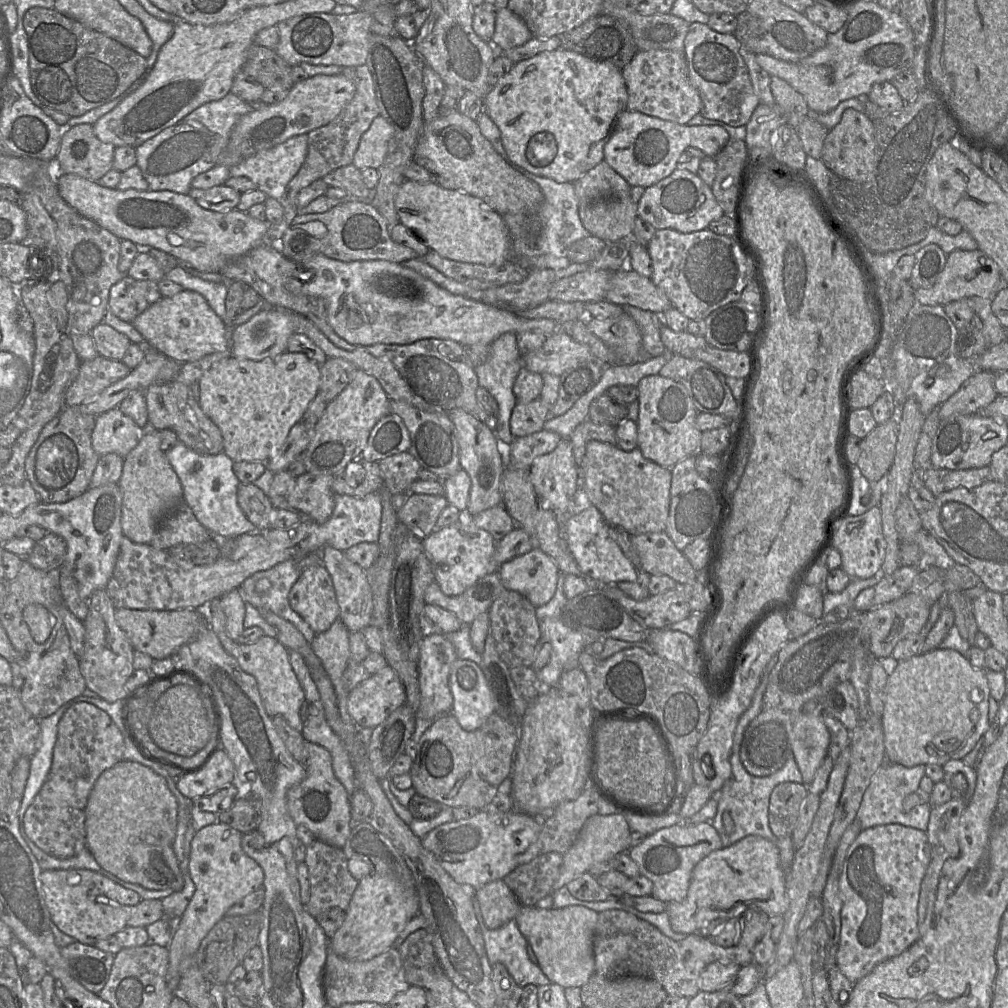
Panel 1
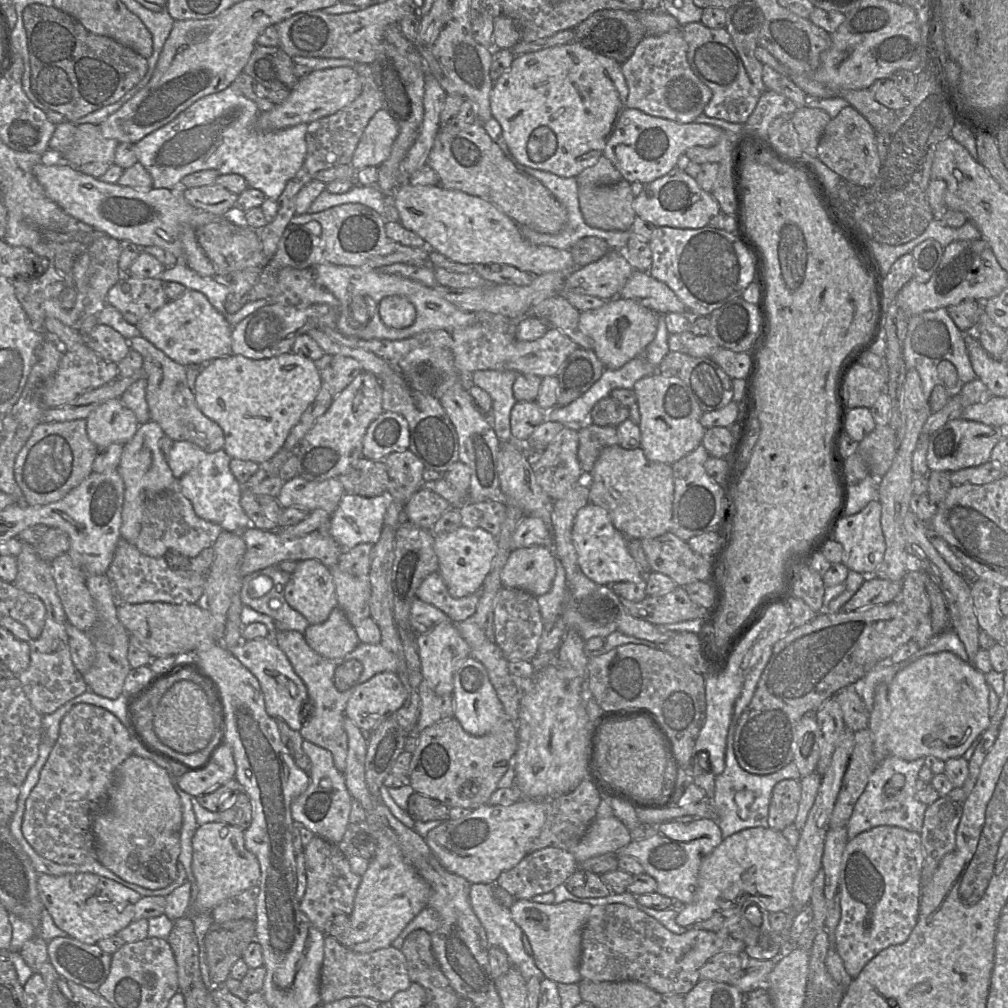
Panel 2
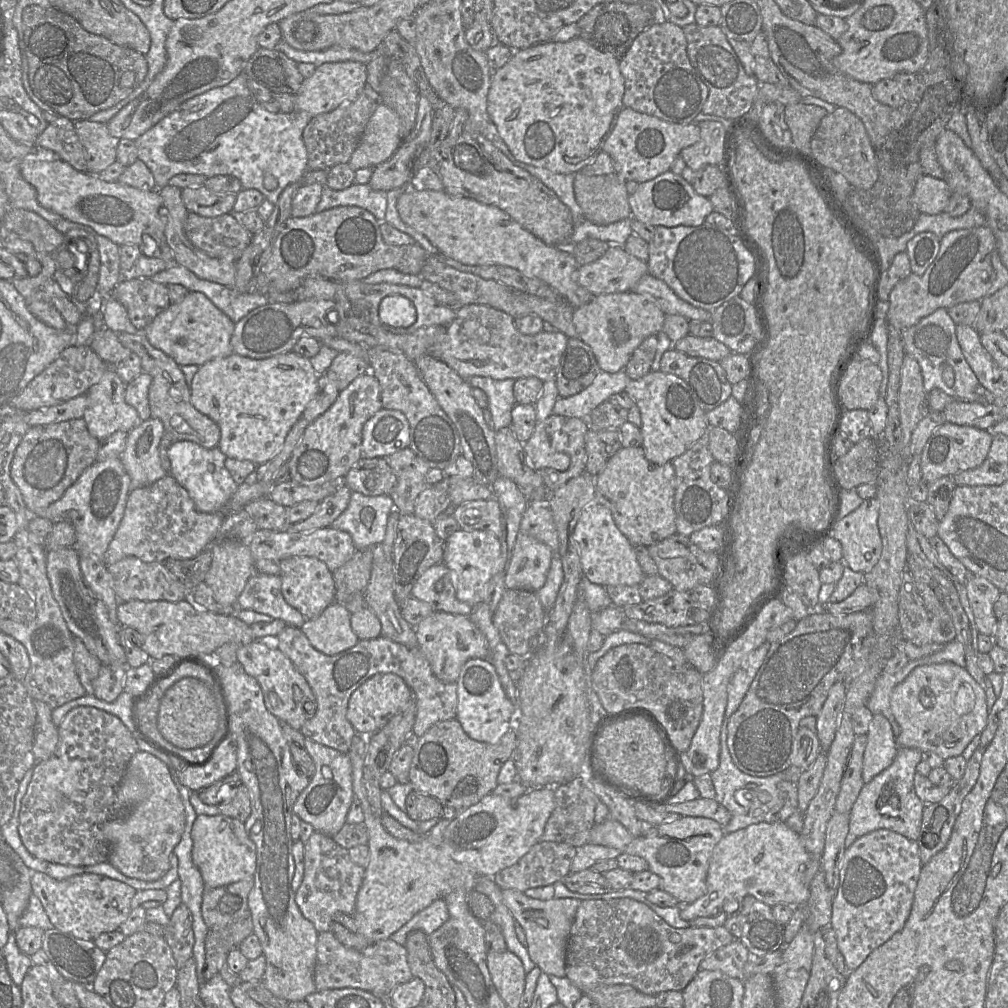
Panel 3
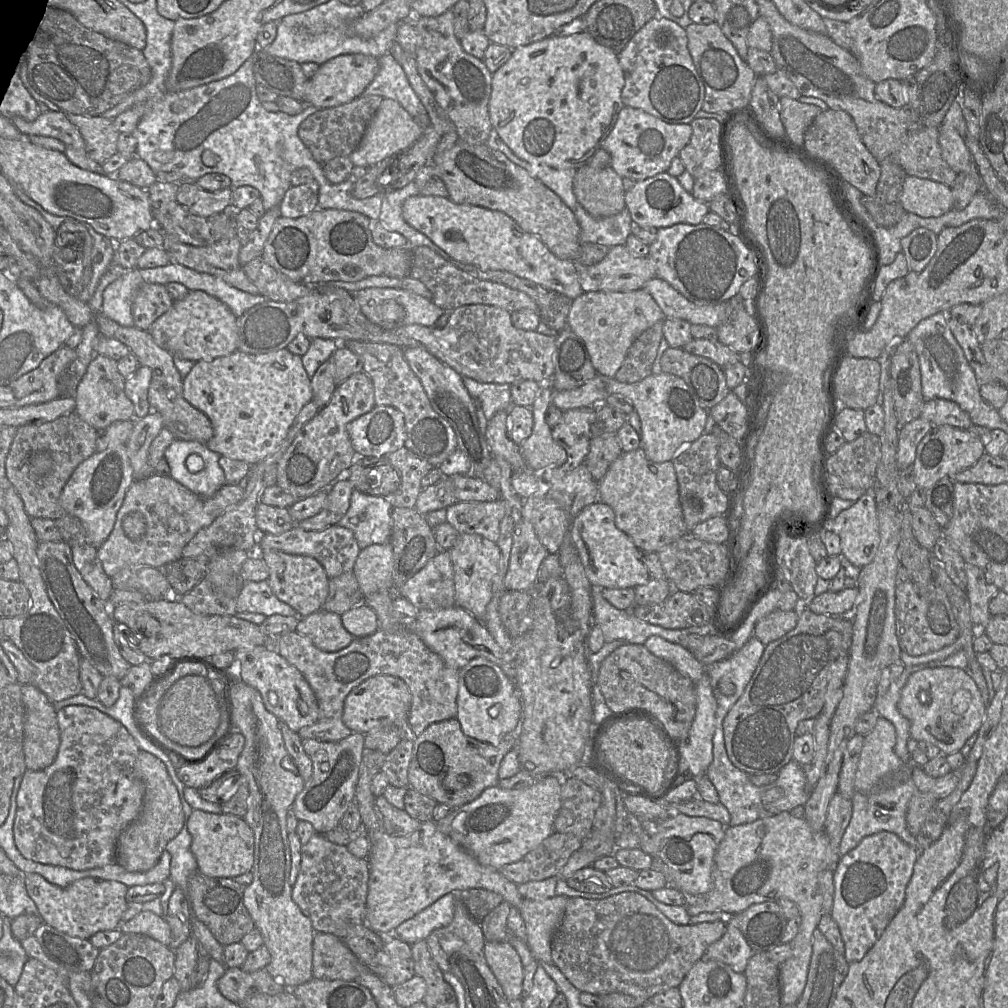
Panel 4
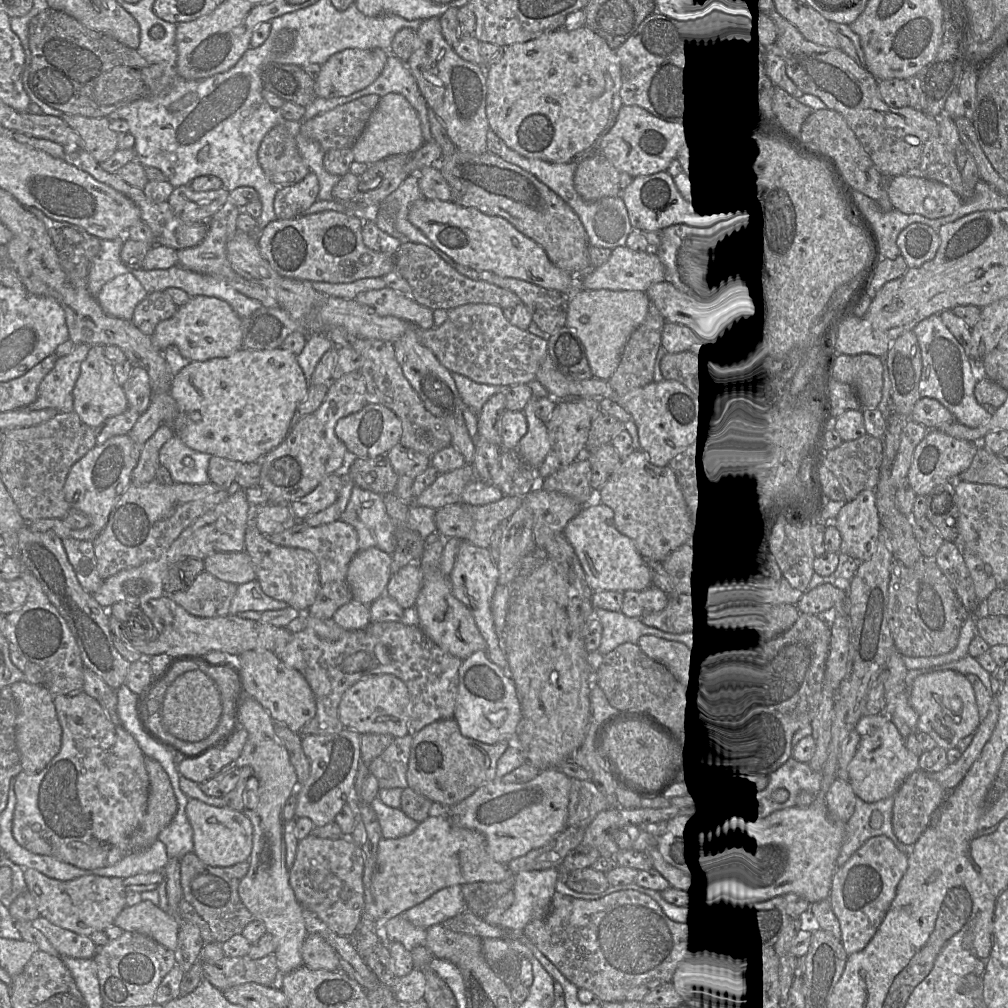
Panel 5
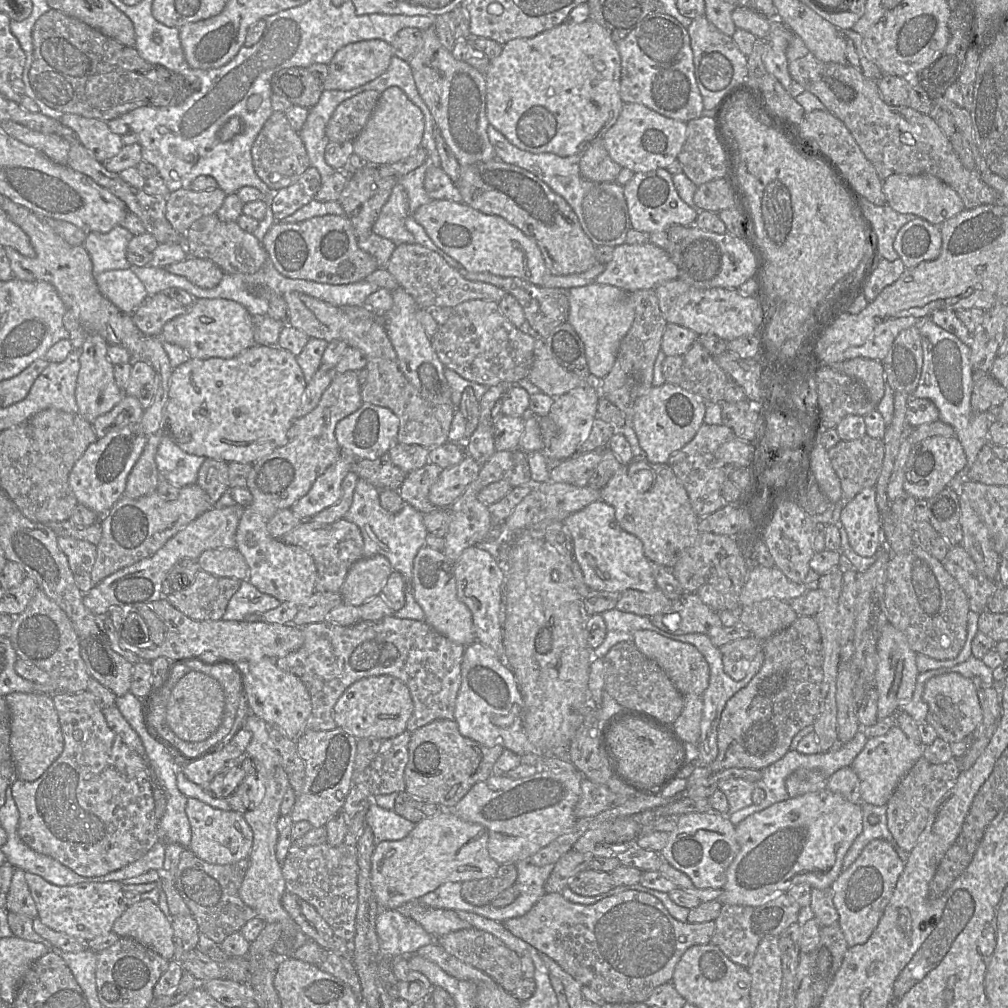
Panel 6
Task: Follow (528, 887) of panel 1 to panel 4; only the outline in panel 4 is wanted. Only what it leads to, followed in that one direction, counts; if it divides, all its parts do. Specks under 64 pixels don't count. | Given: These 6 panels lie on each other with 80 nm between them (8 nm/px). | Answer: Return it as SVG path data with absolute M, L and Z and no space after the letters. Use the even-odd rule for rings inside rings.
M554 832L522 859L498 870L515 884L557 876L581 844L582 839L574 834Z

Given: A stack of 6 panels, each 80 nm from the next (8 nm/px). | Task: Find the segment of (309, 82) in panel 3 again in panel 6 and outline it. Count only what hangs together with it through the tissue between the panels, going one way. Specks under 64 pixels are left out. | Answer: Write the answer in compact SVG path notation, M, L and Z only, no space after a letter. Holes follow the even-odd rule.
M374 39L340 49L328 64L324 90L349 91L369 83L388 69L393 57L390 43Z

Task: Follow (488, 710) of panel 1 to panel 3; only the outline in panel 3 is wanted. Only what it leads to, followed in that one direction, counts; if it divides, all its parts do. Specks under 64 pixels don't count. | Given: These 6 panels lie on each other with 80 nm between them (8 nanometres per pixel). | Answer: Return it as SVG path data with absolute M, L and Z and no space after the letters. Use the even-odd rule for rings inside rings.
M472 658L461 668L457 683L457 717L465 733L472 739L497 743L513 726L517 706L505 694L494 665L489 659Z

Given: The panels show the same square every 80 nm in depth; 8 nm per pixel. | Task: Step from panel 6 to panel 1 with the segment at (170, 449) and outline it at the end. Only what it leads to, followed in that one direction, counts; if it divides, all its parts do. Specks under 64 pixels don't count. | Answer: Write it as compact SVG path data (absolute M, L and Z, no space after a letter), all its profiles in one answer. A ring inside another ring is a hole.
M179 441L165 454L181 481L183 501L213 537L238 538L243 534L257 531L238 504L237 492L240 481L233 470L234 461L224 451L216 455L200 454Z

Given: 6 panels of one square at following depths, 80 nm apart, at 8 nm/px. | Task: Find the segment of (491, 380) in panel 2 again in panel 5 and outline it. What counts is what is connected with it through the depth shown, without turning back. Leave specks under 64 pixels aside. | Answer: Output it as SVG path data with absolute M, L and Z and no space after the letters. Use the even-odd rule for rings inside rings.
M452 373L457 390L468 407L464 411L464 420L471 437L478 436L478 417L480 410L487 400L505 388L497 385L477 383L461 374Z

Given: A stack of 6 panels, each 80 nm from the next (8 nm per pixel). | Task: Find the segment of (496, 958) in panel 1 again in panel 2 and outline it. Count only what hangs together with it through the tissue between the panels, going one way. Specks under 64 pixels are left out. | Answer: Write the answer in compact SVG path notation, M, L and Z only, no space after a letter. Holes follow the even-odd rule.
M473 883L469 890L471 907L486 931L488 944L502 948L508 956L510 966L516 967L526 981L531 977L537 977L541 981L545 976L535 964L533 957L527 954L521 939L523 932L513 920L510 909L494 899L494 886L495 883Z

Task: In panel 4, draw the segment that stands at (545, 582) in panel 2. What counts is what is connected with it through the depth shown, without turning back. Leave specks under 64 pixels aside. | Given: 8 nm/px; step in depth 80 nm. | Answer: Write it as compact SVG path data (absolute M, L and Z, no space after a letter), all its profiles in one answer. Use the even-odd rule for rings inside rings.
M522 519L513 532L509 567L503 582L505 591L533 591L540 566L548 554L533 525Z

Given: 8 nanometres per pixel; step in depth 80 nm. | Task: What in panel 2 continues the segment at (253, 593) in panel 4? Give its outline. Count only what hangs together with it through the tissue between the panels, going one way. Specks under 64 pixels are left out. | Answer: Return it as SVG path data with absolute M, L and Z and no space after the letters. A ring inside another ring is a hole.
M269 566L243 577L240 599L243 605L270 616L278 630L295 630L304 634L310 623L286 601L284 589L290 579L289 573L277 566ZM258 576L267 576L272 580L272 588L265 595L253 598L249 595L250 583Z

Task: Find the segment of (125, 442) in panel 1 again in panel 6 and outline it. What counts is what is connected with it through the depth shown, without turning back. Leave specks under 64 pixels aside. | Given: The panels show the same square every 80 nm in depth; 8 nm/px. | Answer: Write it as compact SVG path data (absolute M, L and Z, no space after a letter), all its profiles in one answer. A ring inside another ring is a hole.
M101 335L86 338L80 350L80 372L76 387L76 402L79 414L85 421L93 423L98 417L110 412L123 398L124 392L117 386L114 365L108 359L108 343Z

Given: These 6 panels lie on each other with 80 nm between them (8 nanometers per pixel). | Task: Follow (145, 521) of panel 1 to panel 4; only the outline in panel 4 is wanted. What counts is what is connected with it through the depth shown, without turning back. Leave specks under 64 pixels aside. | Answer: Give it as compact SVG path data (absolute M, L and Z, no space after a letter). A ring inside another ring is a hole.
M151 411L147 416L135 419L126 450L133 468L135 480L145 479L154 473L148 464L149 447L164 427L162 416Z

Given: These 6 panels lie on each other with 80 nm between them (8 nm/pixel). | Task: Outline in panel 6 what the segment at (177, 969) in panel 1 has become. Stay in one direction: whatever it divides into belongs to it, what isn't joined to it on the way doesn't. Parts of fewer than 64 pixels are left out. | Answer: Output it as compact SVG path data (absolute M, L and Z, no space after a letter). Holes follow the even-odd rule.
M188 798L186 815L192 832L189 849L197 857L218 865L233 864L244 858L249 858L253 844L253 832L243 813L232 810L224 811L199 799Z

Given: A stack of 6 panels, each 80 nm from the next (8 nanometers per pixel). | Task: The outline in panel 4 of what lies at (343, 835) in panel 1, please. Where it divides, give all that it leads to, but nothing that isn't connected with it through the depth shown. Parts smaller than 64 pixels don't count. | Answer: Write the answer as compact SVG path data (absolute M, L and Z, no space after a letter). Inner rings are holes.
M352 732L348 737L336 742L316 739L302 741L306 754L312 760L313 771L311 779L305 782L293 806L297 818L310 822L318 833L325 834L334 829L340 823L349 804L354 801L364 751L364 737L363 733ZM321 763L327 763L328 768L322 770Z

